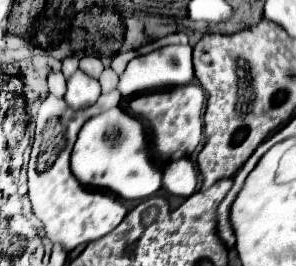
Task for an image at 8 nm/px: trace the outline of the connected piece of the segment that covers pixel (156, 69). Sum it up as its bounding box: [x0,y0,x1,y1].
[118,44,194,96]

